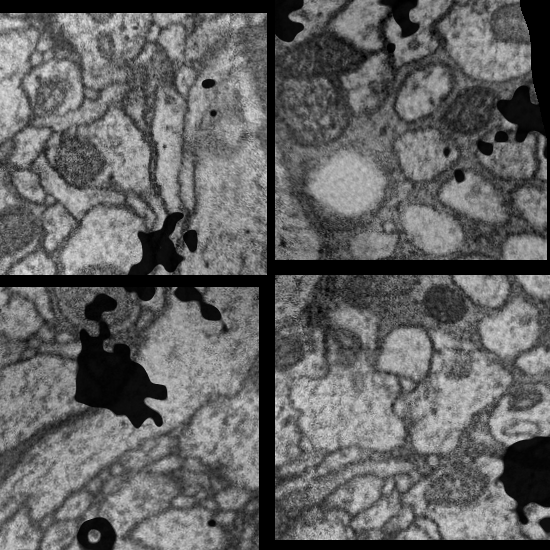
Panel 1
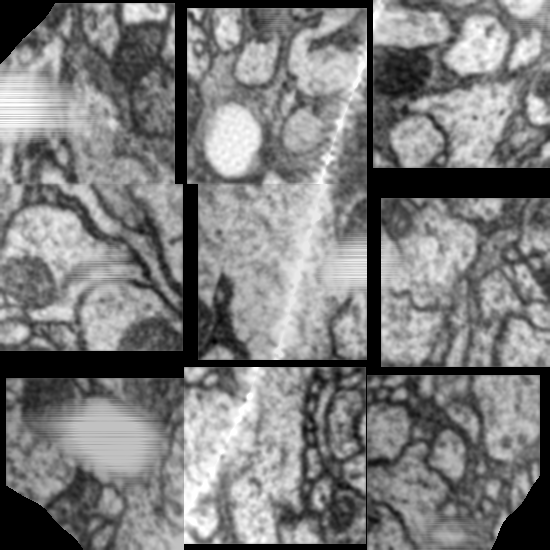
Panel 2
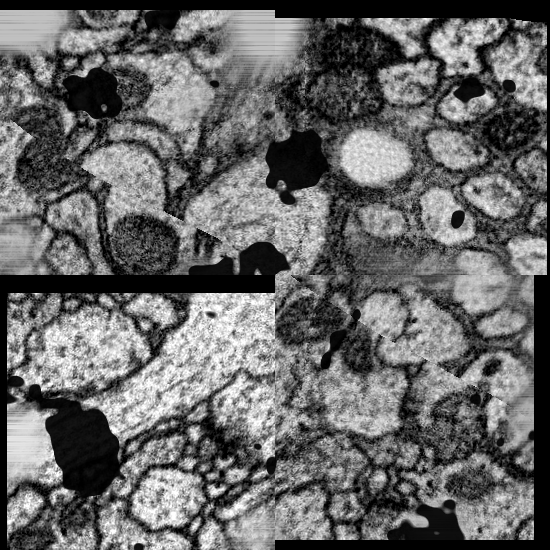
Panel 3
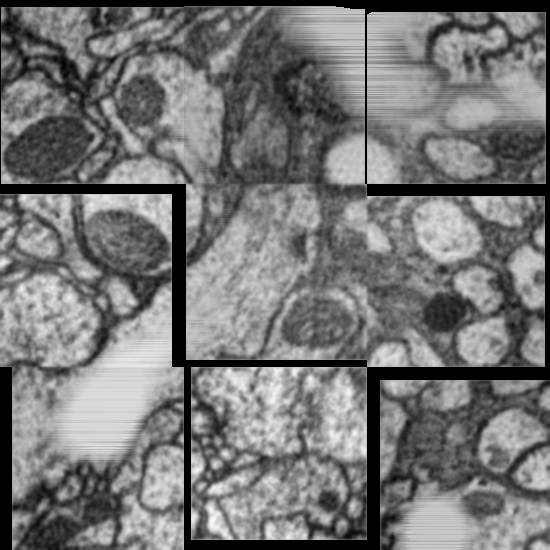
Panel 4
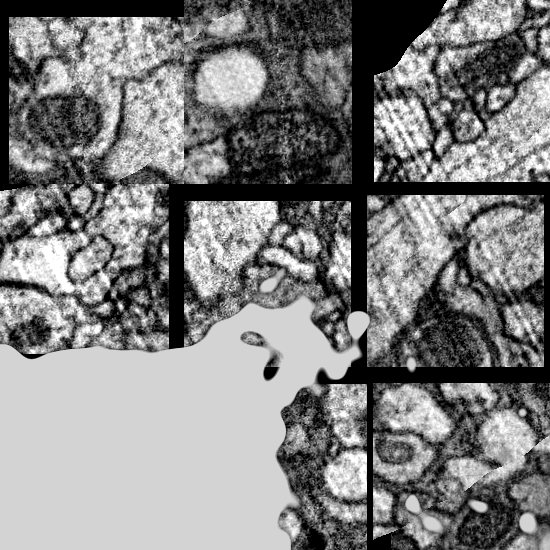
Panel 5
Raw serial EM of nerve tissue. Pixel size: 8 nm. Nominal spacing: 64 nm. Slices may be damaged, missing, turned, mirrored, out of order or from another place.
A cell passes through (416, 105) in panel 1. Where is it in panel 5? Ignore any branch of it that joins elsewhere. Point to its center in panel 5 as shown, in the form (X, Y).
(529, 545)

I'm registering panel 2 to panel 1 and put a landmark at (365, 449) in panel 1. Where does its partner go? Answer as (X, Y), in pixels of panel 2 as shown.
(464, 262)

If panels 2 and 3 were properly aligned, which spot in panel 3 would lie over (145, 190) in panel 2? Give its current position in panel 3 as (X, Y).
(262, 130)

